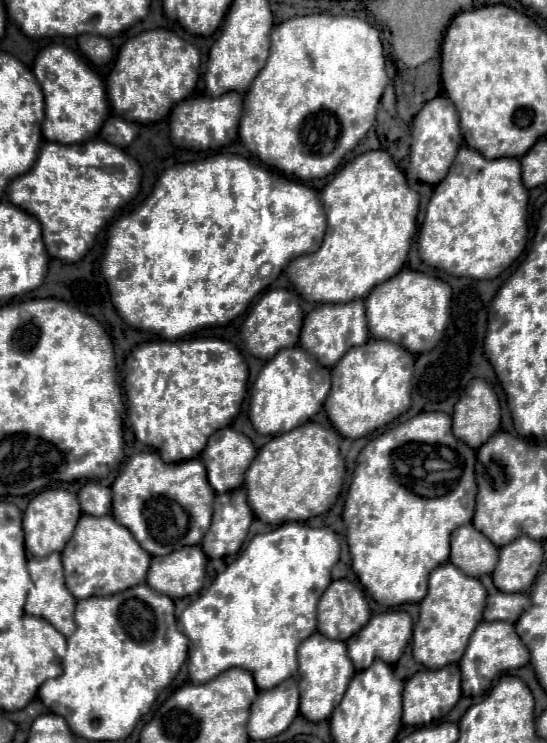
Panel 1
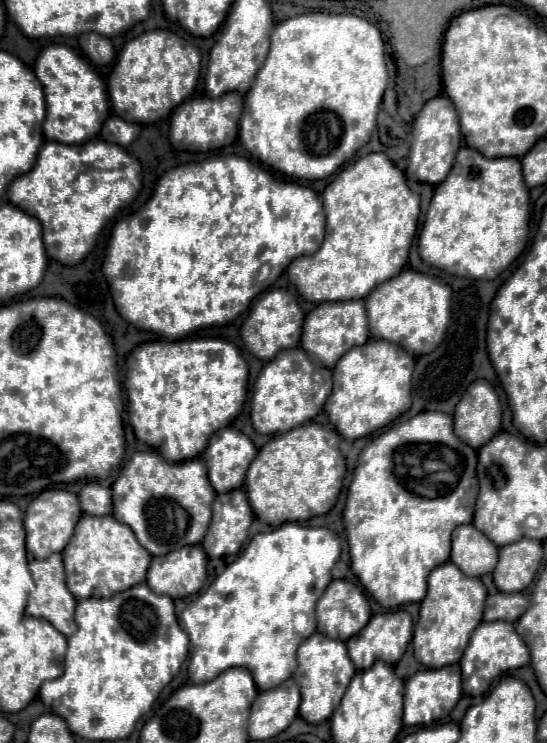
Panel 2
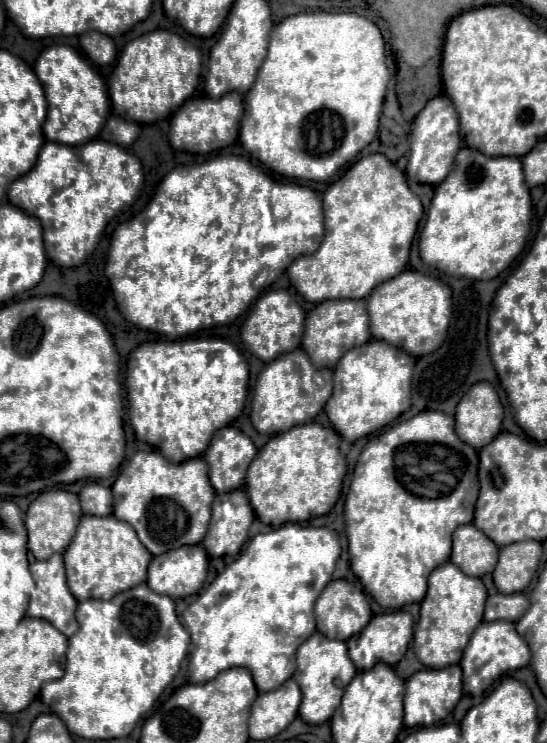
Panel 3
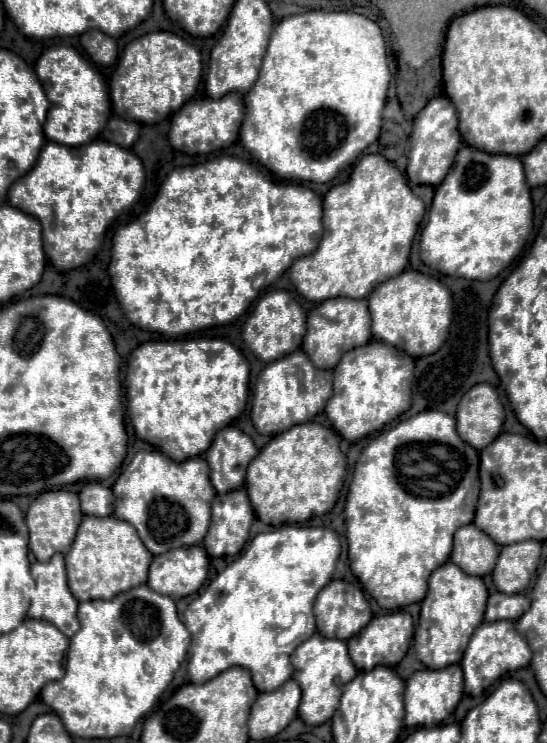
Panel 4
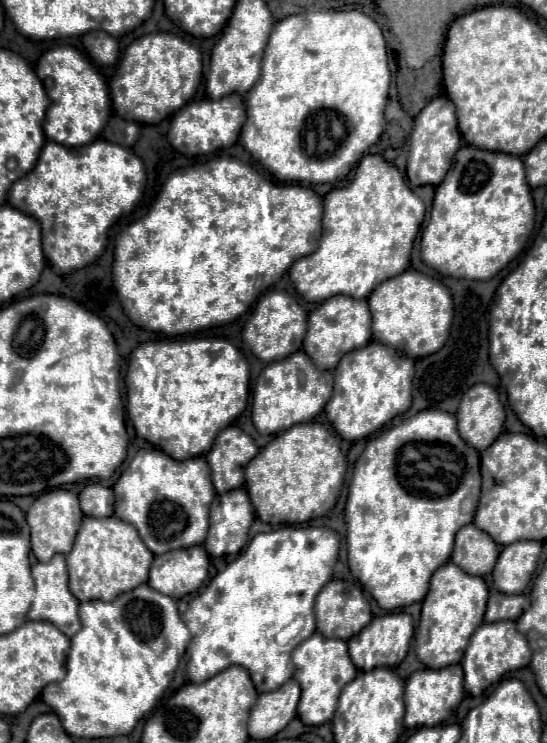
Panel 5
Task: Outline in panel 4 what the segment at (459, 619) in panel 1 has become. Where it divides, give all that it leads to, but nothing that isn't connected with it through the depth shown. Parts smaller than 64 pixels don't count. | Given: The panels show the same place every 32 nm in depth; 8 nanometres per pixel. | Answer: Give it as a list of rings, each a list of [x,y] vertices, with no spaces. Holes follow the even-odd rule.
[[[446,562],[436,568],[428,580],[428,594],[422,600],[420,618],[414,632],[414,650],[428,668],[446,668],[462,660],[464,648],[476,626],[484,620],[488,590],[478,576],[464,574],[456,564]]]

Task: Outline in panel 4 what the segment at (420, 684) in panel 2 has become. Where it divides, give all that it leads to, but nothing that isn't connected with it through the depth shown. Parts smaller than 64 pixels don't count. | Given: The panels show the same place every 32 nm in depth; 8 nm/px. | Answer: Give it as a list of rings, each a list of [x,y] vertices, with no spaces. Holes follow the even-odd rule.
[[[452,664],[442,670],[418,670],[406,682],[404,708],[406,708],[406,726],[436,726],[446,720],[462,698],[462,668]]]

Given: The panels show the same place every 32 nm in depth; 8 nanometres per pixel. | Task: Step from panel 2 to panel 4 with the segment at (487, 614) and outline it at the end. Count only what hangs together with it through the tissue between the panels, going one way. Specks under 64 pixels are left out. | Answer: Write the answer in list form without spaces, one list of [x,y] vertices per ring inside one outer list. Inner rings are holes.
[[[496,592],[488,598],[484,620],[518,620],[530,608],[530,600],[524,594]]]

